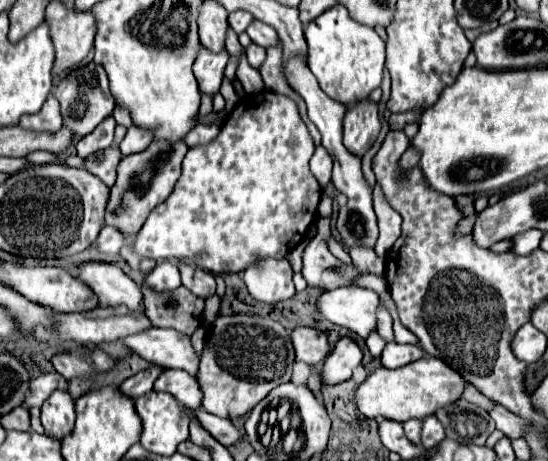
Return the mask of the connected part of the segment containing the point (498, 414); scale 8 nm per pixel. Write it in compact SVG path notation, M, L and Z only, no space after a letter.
M494 404L492 410L488 410L488 414L496 422L496 428L500 432L504 432L508 438L522 438L522 434L524 434L524 420L522 418L518 418L516 414L512 414L510 410L506 410L500 404Z

